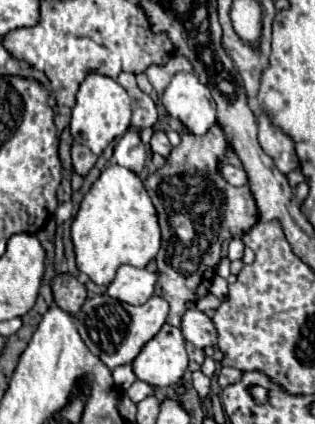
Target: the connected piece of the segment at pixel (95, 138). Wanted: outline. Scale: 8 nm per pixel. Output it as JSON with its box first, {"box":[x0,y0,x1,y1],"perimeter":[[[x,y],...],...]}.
{"box":[70,74,130,154],"perimeter":[[[88,74],[76,94],[76,106],[72,108],[72,122],[70,130],[74,142],[88,146],[94,154],[102,154],[106,146],[122,136],[130,128],[130,96],[126,90],[112,78],[102,74]]]}

